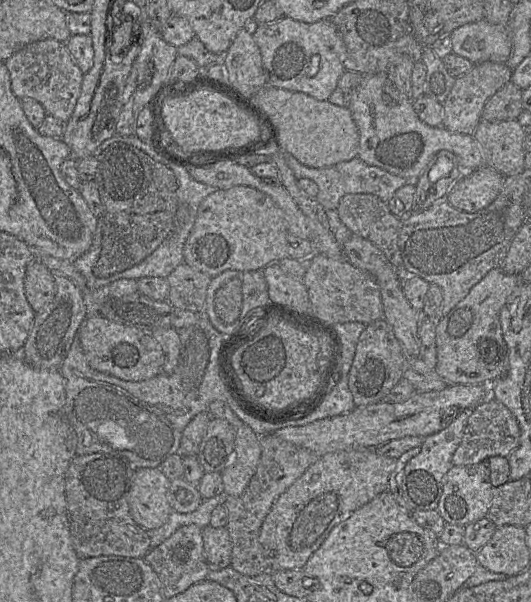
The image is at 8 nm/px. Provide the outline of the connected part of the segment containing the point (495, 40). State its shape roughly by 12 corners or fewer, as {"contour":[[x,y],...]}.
{"contour":[[482,19],[455,29],[452,53],[474,65],[506,64],[508,25]]}

